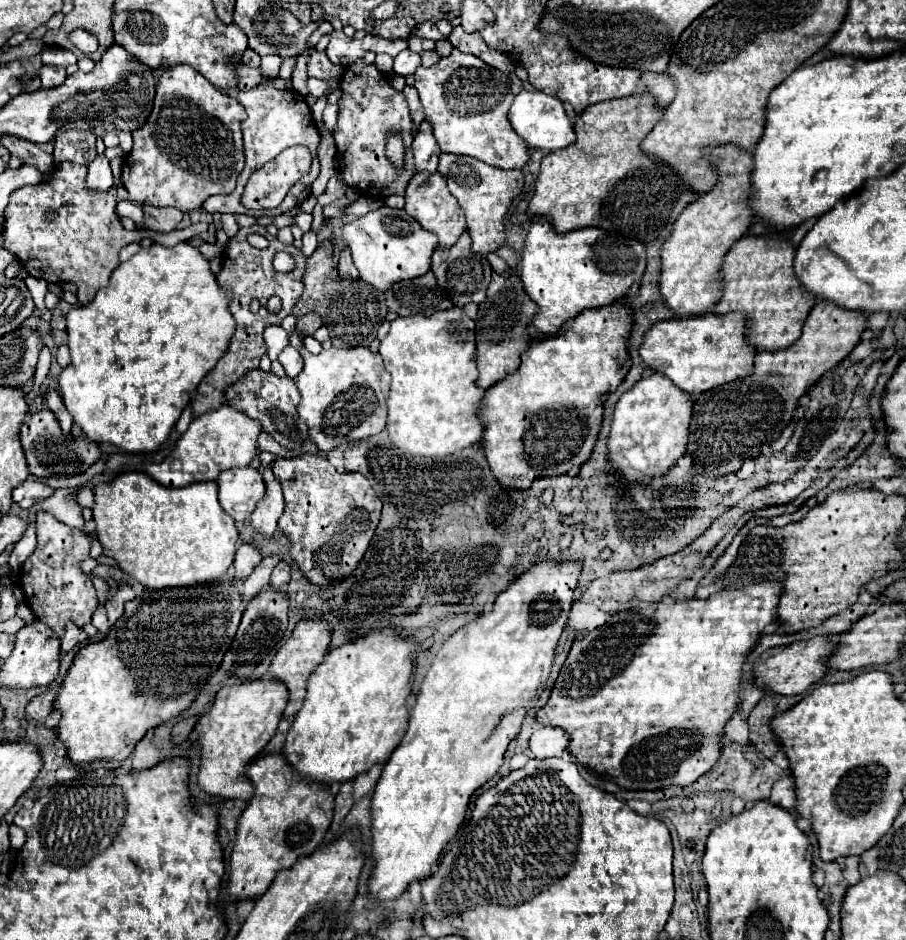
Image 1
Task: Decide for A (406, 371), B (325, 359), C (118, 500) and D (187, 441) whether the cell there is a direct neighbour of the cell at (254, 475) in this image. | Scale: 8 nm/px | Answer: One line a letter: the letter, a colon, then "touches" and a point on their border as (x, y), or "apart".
A: apart
B: apart
C: touches (222, 506)
D: touches (230, 468)

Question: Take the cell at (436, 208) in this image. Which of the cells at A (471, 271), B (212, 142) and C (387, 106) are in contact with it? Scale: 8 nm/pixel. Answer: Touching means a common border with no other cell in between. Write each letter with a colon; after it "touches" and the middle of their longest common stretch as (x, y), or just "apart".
A: touches (454, 242)
B: apart
C: touches (408, 183)

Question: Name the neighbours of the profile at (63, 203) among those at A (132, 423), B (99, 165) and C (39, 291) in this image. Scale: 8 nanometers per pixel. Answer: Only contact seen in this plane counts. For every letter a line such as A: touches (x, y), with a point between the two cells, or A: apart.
A: touches (101, 287)
B: touches (89, 187)
C: touches (39, 278)

